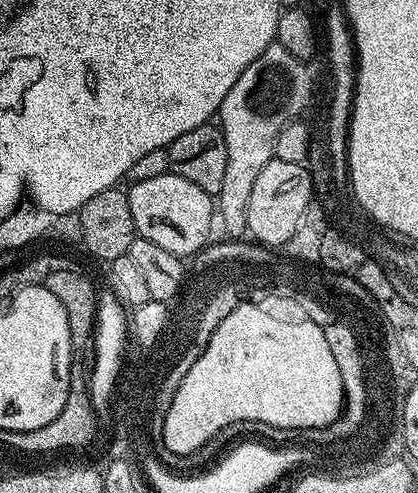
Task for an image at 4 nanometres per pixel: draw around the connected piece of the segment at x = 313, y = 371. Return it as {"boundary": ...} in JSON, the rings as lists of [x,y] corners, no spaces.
{"boundary":[[[234,306],[185,374],[164,416],[163,444],[169,455],[174,458],[190,456],[197,448],[204,447],[217,432],[241,420],[287,430],[323,428],[337,420],[344,409],[340,369],[329,350],[325,327],[314,322],[310,318],[304,322],[280,322],[263,311],[254,312],[253,306]]]}

